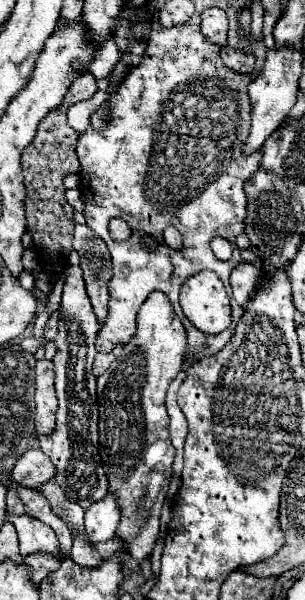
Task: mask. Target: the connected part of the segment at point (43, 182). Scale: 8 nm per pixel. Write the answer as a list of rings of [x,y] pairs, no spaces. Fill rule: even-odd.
[[[84,72],[74,82],[68,94],[64,96],[62,104],[50,111],[38,126],[36,138],[24,148],[22,152],[22,170],[24,170],[24,184],[26,184],[26,228],[32,234],[34,252],[38,264],[54,270],[64,270],[68,264],[68,254],[72,252],[72,238],[74,238],[74,208],[66,202],[66,188],[64,178],[68,174],[80,172],[80,160],[76,156],[76,142],[78,134],[74,128],[68,126],[68,108],[80,100],[92,98],[98,90],[98,80]]]

